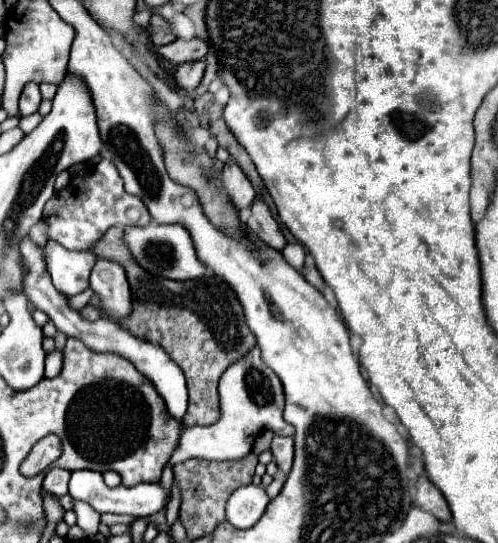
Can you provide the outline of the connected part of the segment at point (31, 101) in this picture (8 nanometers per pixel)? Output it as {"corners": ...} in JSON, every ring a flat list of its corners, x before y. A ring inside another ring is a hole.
{"corners":[[35,82,27,84,21,92,21,98,19,98,19,112,21,116,29,116,29,114,35,114,39,110,39,104,41,104,41,92,39,92,39,86]]}

